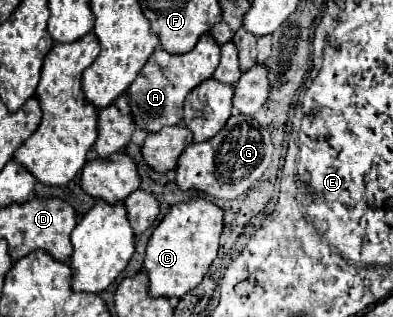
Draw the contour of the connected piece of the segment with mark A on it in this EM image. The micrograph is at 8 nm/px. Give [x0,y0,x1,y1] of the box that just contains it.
[126,33,220,131]

